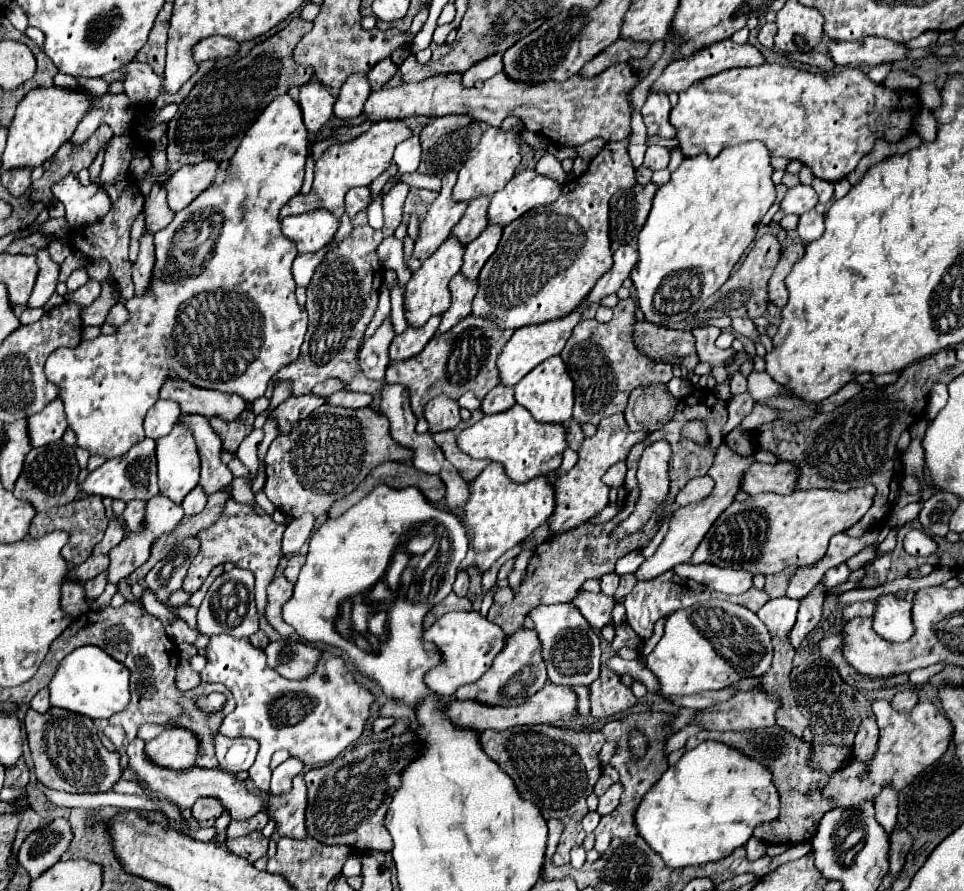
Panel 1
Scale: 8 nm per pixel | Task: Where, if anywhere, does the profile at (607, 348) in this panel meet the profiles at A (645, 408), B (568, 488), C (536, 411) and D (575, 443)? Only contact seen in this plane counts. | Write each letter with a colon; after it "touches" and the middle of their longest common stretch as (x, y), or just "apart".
A: touches (639, 387)
B: touches (608, 416)
C: touches (565, 366)
D: touches (576, 421)

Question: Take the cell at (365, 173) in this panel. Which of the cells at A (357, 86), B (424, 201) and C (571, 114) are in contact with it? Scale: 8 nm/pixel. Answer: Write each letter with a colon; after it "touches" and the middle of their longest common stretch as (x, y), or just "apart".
A: apart
B: apart
C: touches (387, 118)

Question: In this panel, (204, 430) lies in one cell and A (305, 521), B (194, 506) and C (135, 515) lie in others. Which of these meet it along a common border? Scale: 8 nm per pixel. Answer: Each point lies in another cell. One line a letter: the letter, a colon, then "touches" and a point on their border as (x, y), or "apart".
A: apart
B: touches (202, 489)
C: apart

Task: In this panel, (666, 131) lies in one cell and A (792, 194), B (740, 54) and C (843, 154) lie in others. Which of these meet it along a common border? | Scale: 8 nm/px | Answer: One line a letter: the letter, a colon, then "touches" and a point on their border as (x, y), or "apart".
A: apart
B: touches (658, 92)
C: touches (671, 123)

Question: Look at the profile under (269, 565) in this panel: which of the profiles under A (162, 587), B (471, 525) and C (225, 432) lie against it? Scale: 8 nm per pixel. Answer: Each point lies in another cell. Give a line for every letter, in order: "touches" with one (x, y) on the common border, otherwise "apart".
A: touches (192, 560)
B: apart
C: apart

